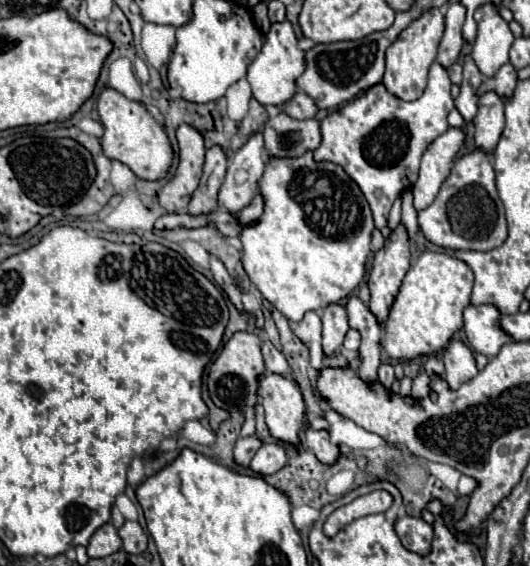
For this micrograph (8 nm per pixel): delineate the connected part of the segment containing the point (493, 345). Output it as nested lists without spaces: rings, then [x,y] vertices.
[[[469,305],[463,311],[465,333],[471,347],[487,357],[493,357],[501,345],[511,341],[511,337],[499,329],[499,317],[501,313],[493,305]]]

